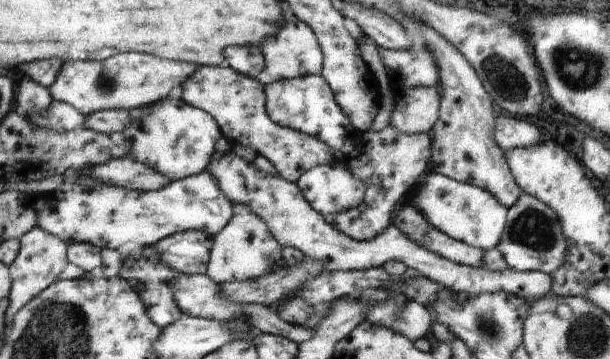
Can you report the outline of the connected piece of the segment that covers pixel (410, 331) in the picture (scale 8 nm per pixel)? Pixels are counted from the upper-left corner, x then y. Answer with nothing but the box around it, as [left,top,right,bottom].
[388,299,433,342]

